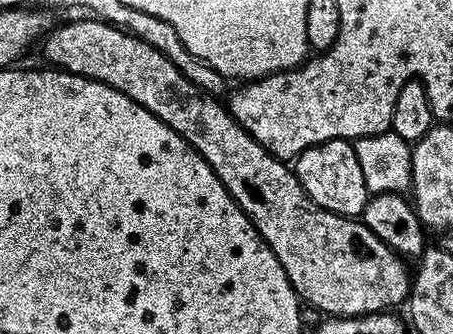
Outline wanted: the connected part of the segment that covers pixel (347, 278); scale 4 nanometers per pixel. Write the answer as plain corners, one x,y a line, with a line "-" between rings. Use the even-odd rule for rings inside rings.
83,16
80,18
83,18
80,22
67,22
64,26
56,25
51,33
42,39
41,47
43,46
43,54
51,61
48,63
50,63
52,67
66,70
69,74
76,74
82,78
92,78
101,84
112,86
117,92
121,92
125,96
129,96
133,99
137,104
141,104
141,108
153,112
153,116
157,116
165,125
169,128
173,128
173,132
177,132
181,135
181,137
206,160
209,164
209,168
213,168
213,172
219,177
223,187
231,193
231,197
234,198
239,207
247,213
259,237
269,244
269,248
277,256
277,260
281,260
281,268
285,268
285,272
293,284
295,293
299,295
300,299
302,299
306,305
308,302
309,305
316,306
316,308
323,313
323,316
330,316
332,318
359,318
362,314
381,314
395,308
391,306
401,305
402,307
404,303
408,301
413,279
412,271
407,271
408,263
404,261
400,255
396,254
395,251
389,249
362,220
346,218
340,214
334,214
316,204
305,192
305,188
299,182
299,178
295,175
294,169
292,169
284,159
273,157
264,146
257,144
257,140
253,140
253,136
249,136
249,132
245,128
241,128
241,124
237,124
237,120
231,115
230,110
227,109
226,105
224,105
216,95
207,93
206,90
201,89
197,84
193,84
189,81
189,79
176,68
173,64
173,60
161,56
161,52
157,52
157,48
153,48
153,44
145,44
145,40
141,40
132,34
127,34
115,26
110,26
108,22
100,22
94,17

